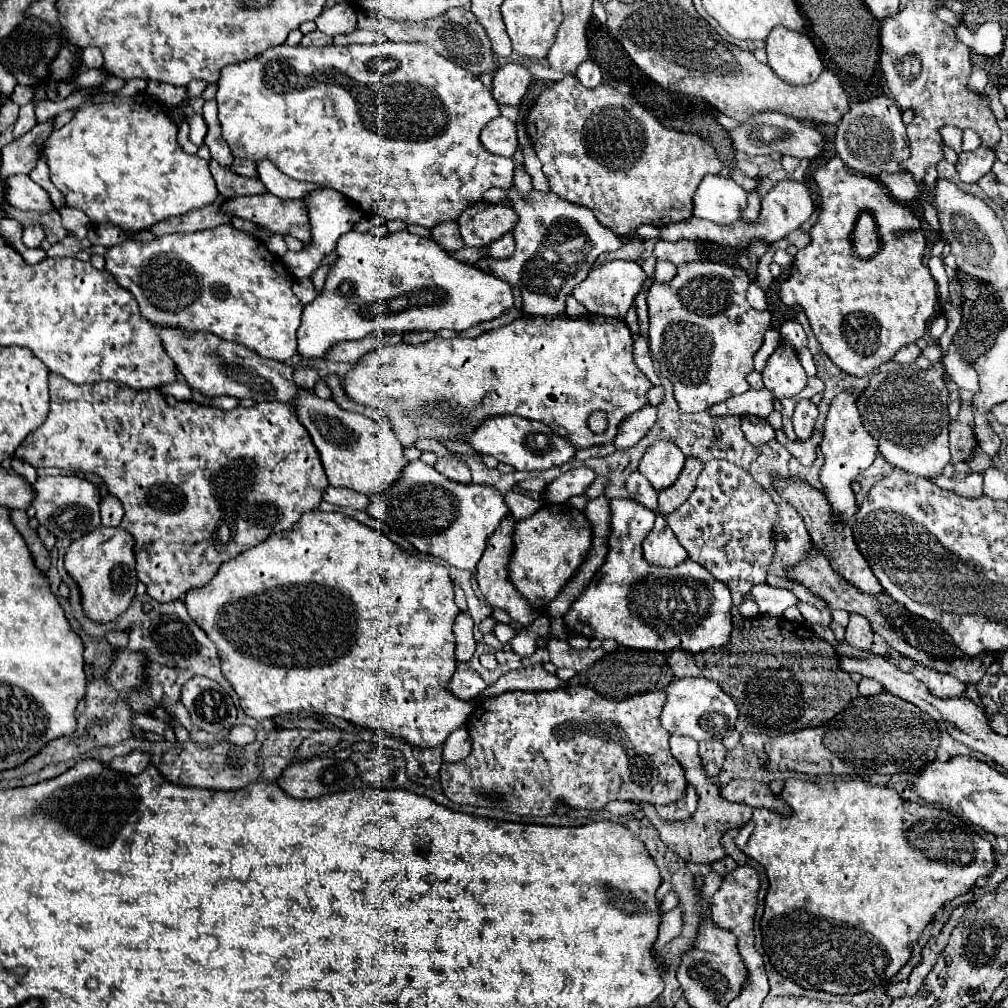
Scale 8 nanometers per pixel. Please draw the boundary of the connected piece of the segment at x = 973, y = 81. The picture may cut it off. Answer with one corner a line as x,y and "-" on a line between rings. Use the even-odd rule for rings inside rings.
973,69
973,73
971,73
971,77
969,77
969,89
971,91
975,91
975,93
979,93
979,95
983,95
983,87
987,85
987,73
983,71
983,69

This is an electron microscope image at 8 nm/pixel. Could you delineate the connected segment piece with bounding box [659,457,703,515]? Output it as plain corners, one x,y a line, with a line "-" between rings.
697,457
687,459
679,479
665,491
659,491
659,511
663,515
673,513
679,505
683,505
687,501
687,497
693,493
693,487
695,487
695,481
697,481
701,469
703,469
701,459
697,459

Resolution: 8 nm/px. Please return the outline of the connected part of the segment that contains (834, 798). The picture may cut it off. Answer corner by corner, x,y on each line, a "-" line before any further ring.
793,777
793,779
785,781
779,799
789,805
791,815
783,817
781,813
777,813
773,809
753,809
753,817
745,827
741,827
739,835
735,837
735,845
741,847
741,851
745,855
749,855
759,865
763,865
767,879
769,879
769,889
767,889
767,897
765,897
765,913
761,919
765,955
769,957
773,969
779,975
791,979
793,983
797,983
803,989
815,989
815,991
825,991
825,993
833,993
833,995
843,995
843,993
861,993
861,991
869,991
869,989
887,985
891,981
891,977
909,961
911,947
917,943
923,929
931,923
933,915
945,903
967,893
979,877
987,877
995,865
995,855
993,855
991,843
985,841
983,837
979,837
967,823
963,823
949,811
941,811
941,809
935,809
929,805
919,805
919,803
907,805
907,801
903,801
895,791
881,787
881,785
863,783
860,777
823,781
823,783
809,783
809,781
805,783
805,781

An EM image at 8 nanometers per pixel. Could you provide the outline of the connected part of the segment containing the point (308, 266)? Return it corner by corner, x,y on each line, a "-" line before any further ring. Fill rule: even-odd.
321,189
321,191
309,193
309,195
305,195
305,201
307,201
309,219
311,219
311,241
309,241
309,245
303,249
303,255
305,255
305,257
293,257
293,253
285,253
285,255
283,255
283,263
285,263
287,271
289,271
293,277
297,277
297,279
311,279
313,273
321,267
323,259
333,253
337,239
339,239
341,235
353,231
355,225
357,225
357,223
361,221
361,217
363,217
363,213
361,213
361,209
357,207
357,203
353,203
351,199
345,199
345,195
341,195
339,191
333,191
333,189

